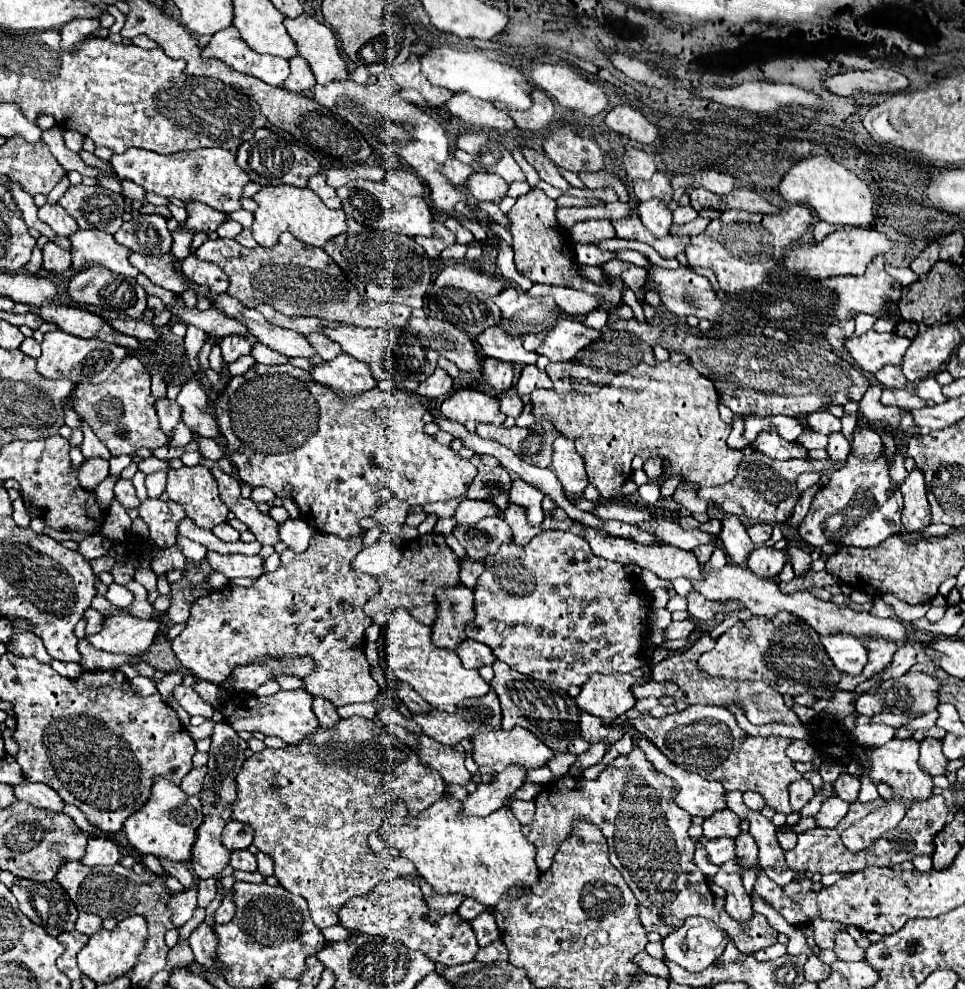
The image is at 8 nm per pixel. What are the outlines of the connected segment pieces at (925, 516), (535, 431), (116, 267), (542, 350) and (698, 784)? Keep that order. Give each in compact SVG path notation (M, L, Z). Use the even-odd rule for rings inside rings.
M913 469L905 483L901 483L901 493L905 499L903 507L903 527L911 531L921 531L931 523L931 513L929 513L929 501L925 493L925 479L919 469Z
M541 421L531 427L511 427L511 429L483 423L477 425L477 435L509 447L519 457L525 457L525 461L529 461L531 465L549 467L553 453L551 445L559 435L559 431L549 421Z
M75 231L71 237L73 271L85 271L89 267L105 267L119 275L137 277L139 271L129 263L129 249L119 245L111 233L105 231Z
M563 319L553 327L553 331L549 331L537 353L549 357L549 361L553 363L567 363L581 349L593 345L593 341L599 339L601 339L601 331L589 329L581 321Z
M617 719L617 721L613 721L611 725L617 727L617 729L621 729L623 733L631 733L631 735L633 735L633 745L635 745L637 749L641 749L641 751L647 755L647 759L653 763L653 767L655 767L659 773L665 773L667 777L671 777L671 779L677 783L675 803L677 803L681 809L685 809L685 811L691 813L691 815L705 817L705 819L707 819L709 815L713 815L713 811L717 811L717 809L725 809L725 799L723 799L725 791L723 791L723 787L721 787L719 781L707 781L707 779L703 779L703 777L699 777L699 775L695 775L695 773L689 773L689 771L681 769L679 765L671 763L671 761L669 761L657 747L653 747L653 743L651 743L647 737L641 737L641 735L629 725L627 719L623 719L623 721Z

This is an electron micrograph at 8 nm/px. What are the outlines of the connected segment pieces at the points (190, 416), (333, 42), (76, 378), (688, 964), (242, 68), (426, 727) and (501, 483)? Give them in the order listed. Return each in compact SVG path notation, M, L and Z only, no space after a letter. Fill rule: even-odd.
M197 377L189 379L181 393L179 393L179 405L183 407L183 423L193 431L193 433L199 433L199 435L205 435L205 437L211 437L211 439L219 439L219 427L215 423L215 419L205 413L207 409L207 393L201 385L200 380ZM196 382L198 384L198 393L193 393L193 385L187 385L187 383Z
M303 13L295 19L285 19L285 27L297 43L299 55L311 65L317 83L327 85L329 81L349 79L347 65L337 49L337 39L327 25Z
M65 331L47 333L41 343L41 357L37 359L37 371L47 379L69 379L73 383L103 383L113 373L113 369L123 361L127 349L121 345L111 345L101 339L79 339Z
M687 917L681 927L663 939L665 957L693 973L709 967L723 953L725 945L725 931L703 917Z
M227 27L217 31L209 45L201 51L203 59L219 59L233 67L239 73L253 75L267 85L281 87L283 81L289 77L289 61L283 57L261 55L247 47L247 43L239 37L235 27Z
M489 691L483 697L473 697L473 699L461 701L453 715L449 715L445 711L431 711L429 715L413 715L413 719L423 727L423 733L429 735L431 739L435 739L443 745L459 745L463 739L471 739L477 733L501 729L501 707L497 701L497 693Z
M479 465L479 473L473 479L473 483L467 489L469 499L481 499L481 501L493 501L497 505L499 515L509 505L509 485L511 485L511 473L503 467L487 467Z

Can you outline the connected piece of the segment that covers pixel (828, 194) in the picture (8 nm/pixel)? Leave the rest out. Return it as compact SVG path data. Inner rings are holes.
M809 157L799 161L789 169L779 185L779 193L787 203L813 207L817 217L825 223L837 227L871 227L875 219L873 211L873 195L865 181L861 181L855 173L847 171L843 165L833 161L831 157Z

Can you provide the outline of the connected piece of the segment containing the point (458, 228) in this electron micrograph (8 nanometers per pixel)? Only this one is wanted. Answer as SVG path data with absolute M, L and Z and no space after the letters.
M449 218L444 222L444 224L455 234L456 243L465 245L474 241L473 234L455 219Z

